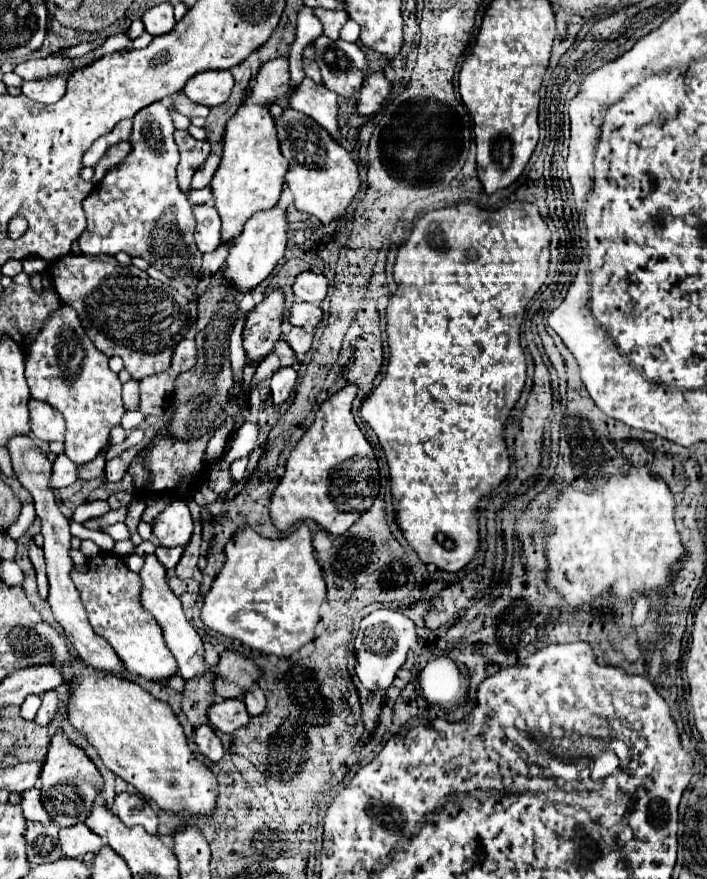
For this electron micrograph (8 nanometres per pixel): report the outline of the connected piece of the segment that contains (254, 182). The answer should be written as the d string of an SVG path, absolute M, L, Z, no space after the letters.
M276 58L266 62L256 78L252 80L252 90L246 96L244 104L238 112L228 120L224 130L224 158L220 162L220 170L216 170L216 178L212 178L212 194L214 194L214 208L222 220L222 236L220 246L230 244L236 236L240 236L248 218L256 212L274 208L280 200L284 188L284 174L288 164L280 154L280 146L276 142L276 128L274 118L270 116L266 104L274 98L288 94L290 90L290 72L288 60Z

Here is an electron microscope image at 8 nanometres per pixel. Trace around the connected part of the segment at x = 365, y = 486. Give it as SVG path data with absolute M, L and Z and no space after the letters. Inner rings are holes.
M348 384L322 402L314 424L292 448L286 472L270 498L270 518L280 532L286 532L296 522L308 518L332 536L340 536L376 500L380 486L376 456L350 412L356 390L354 384Z

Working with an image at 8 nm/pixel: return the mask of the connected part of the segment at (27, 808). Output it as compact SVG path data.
M30 788L30 790L22 792L20 806L22 806L22 812L24 812L26 820L36 820L36 822L44 822L44 824L52 822L46 814L42 802L40 802L40 790L38 788Z

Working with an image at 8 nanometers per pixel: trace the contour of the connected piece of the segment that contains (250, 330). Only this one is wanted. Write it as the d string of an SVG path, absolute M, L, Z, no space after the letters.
M274 290L248 316L242 330L244 350L250 366L258 366L280 338L280 324L284 312L284 294Z

